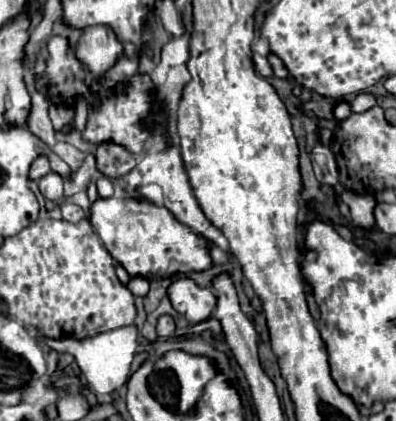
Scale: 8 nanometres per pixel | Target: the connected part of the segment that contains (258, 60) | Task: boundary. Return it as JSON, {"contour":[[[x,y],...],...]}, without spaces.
{"contour":[[[254,53],[252,56],[252,60],[255,69],[257,69],[259,73],[261,73],[261,76],[273,77],[273,69],[271,68],[271,65],[269,65],[269,61],[267,61],[267,57]]]}

